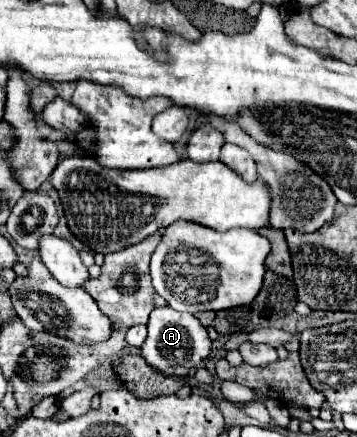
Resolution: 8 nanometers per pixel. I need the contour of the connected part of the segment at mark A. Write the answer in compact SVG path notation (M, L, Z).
M171 306L155 308L149 316L147 328L149 336L145 340L145 346L141 346L141 352L149 366L159 368L169 376L191 374L211 352L211 338L207 336L207 330L191 312L177 312Z

